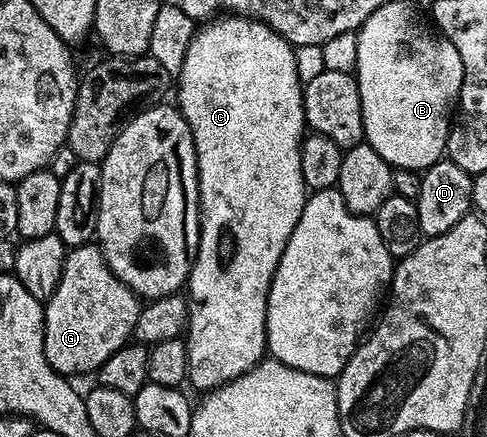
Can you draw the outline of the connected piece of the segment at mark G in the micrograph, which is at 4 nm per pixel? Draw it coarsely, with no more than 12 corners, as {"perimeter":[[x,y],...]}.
{"perimeter":[[95,243],[44,304],[44,353],[77,378],[129,343],[141,297]]}

